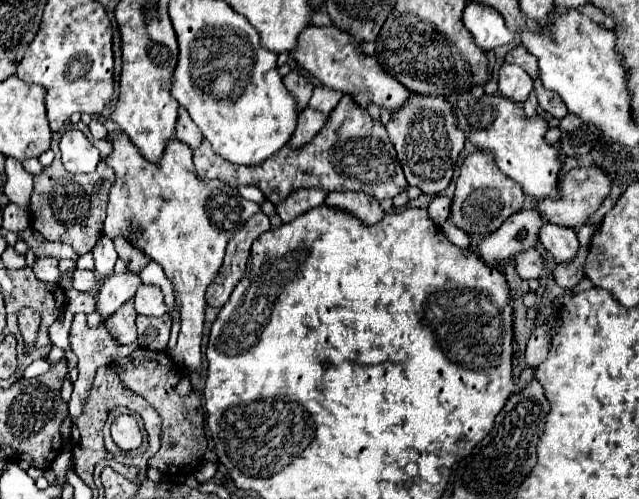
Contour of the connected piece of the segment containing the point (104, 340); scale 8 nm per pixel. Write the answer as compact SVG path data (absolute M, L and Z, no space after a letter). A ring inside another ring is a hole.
M76 313L74 315L74 321L72 321L72 329L70 329L70 347L72 351L76 353L78 357L78 381L74 383L74 391L72 391L72 399L68 403L68 411L70 411L70 417L72 421L82 413L82 405L86 403L88 399L88 393L90 393L90 385L92 385L92 379L94 379L94 373L98 367L102 365L108 365L116 359L122 359L122 357L128 357L134 349L138 349L138 345L120 345L116 343L114 337L110 337L110 331L106 327L86 327L86 319L84 319L84 313Z

